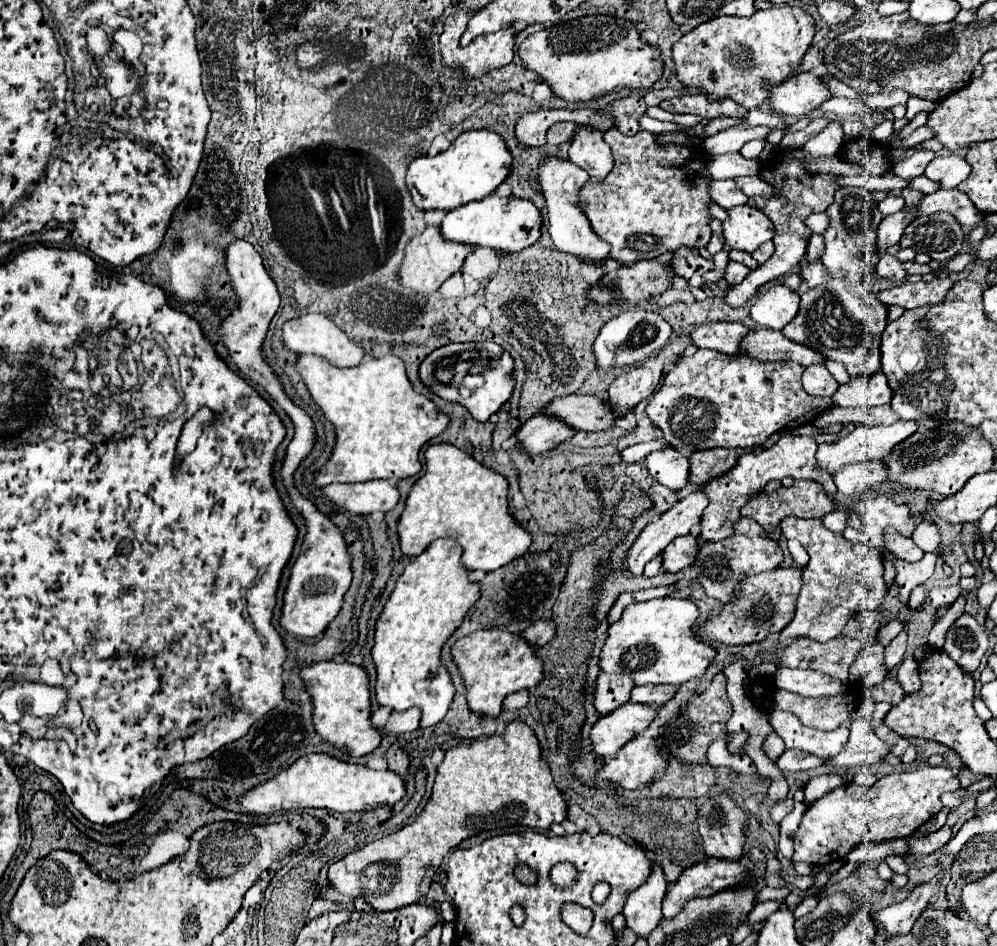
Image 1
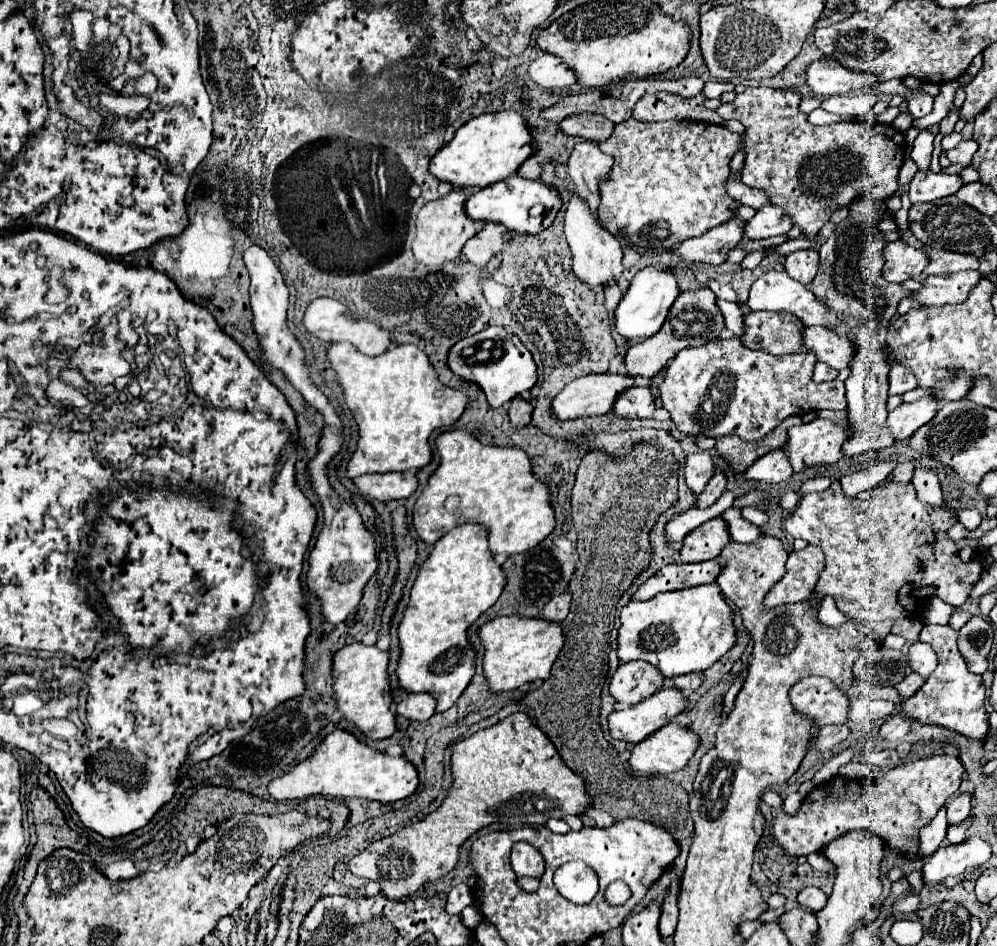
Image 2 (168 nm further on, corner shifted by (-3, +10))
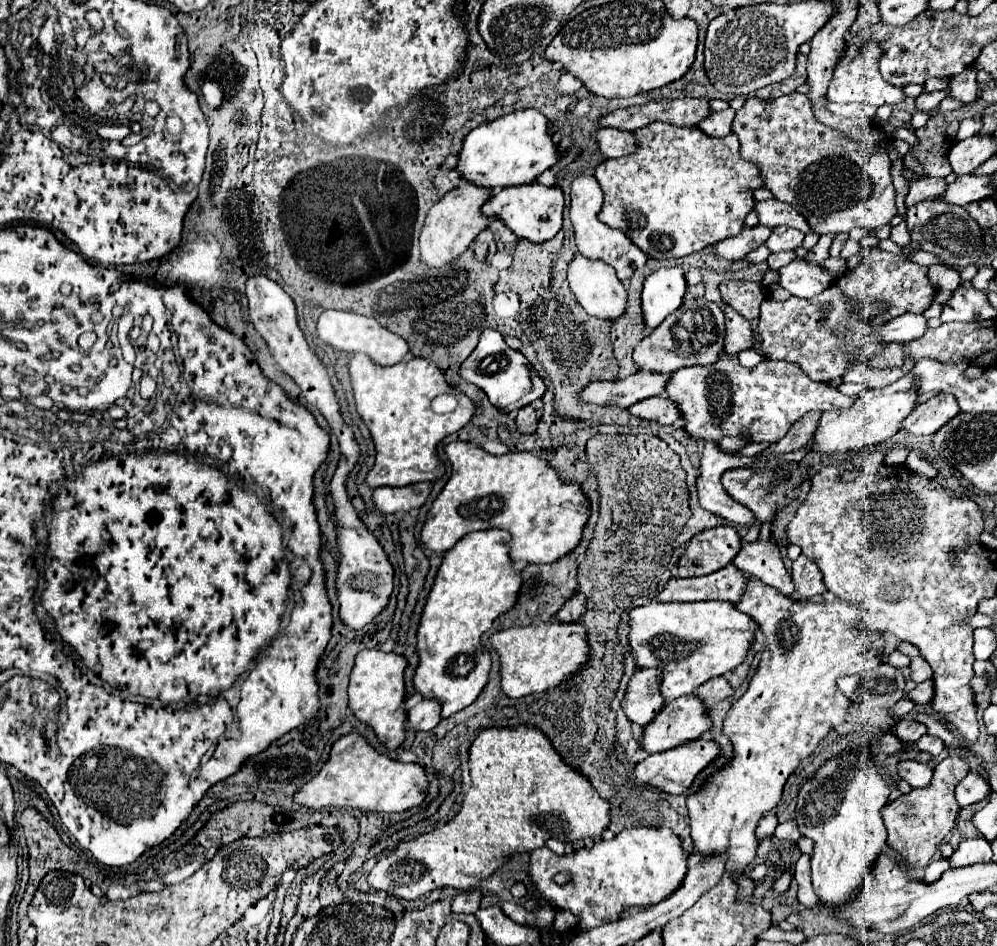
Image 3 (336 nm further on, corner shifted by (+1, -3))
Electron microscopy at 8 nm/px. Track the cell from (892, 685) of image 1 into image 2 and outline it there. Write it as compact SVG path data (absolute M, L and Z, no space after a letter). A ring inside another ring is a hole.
M907 674L907 676L905 676L899 684L895 684L893 688L899 692L899 696L909 698L911 694L915 694L915 692L921 688L923 682L925 682L923 676L919 676L919 674Z

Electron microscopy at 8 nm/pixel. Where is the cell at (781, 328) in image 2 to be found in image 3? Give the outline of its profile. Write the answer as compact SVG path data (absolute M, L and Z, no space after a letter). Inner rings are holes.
M871 247L865 251L865 261L857 269L849 269L843 277L837 277L817 297L789 297L787 301L765 299L759 317L759 345L767 359L797 363L813 381L829 383L843 377L843 371L847 371L847 359L851 359L855 351L875 355L875 351L885 347L877 333L883 323L907 311L927 311L933 297L935 287L927 277L927 267L913 263L901 253L895 255ZM855 303L863 305L863 313L855 309ZM867 315L871 317L871 323L867 321Z

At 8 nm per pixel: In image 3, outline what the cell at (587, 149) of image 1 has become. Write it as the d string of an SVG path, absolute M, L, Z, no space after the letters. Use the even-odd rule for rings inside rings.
M577 177L571 185L571 207L569 207L569 217L571 217L571 223L573 223L573 229L575 229L575 241L577 241L577 249L583 257L587 259L599 259L599 261L605 261L607 265L611 265L617 273L617 277L627 283L633 275L635 269L643 267L645 261L649 259L623 231L619 229L611 229L609 225L601 223L597 219L599 211L601 211L601 203L603 203L603 191L597 183L595 177Z

